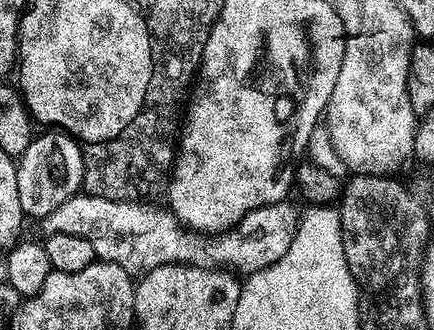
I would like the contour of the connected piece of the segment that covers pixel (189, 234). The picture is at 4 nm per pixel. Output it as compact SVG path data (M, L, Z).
M77 193L47 215L42 220L42 227L48 233L74 233L74 237L86 237L86 241L94 245L97 260L118 265L133 277L145 275L167 263L227 269L240 277L255 275L276 264L290 249L296 236L298 211L288 201L255 207L232 227L215 233L189 229L167 206L155 207L154 204L152 201L127 203Z

